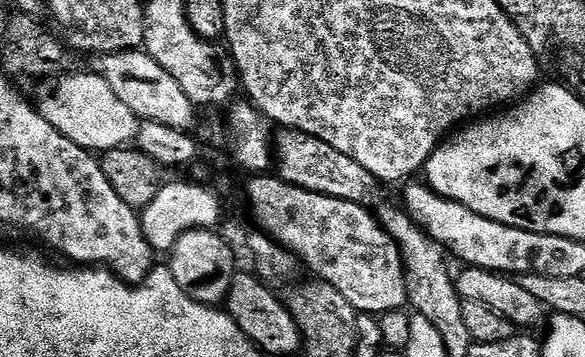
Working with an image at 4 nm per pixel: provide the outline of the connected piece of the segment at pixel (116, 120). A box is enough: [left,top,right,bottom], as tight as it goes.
[34,70,141,154]

